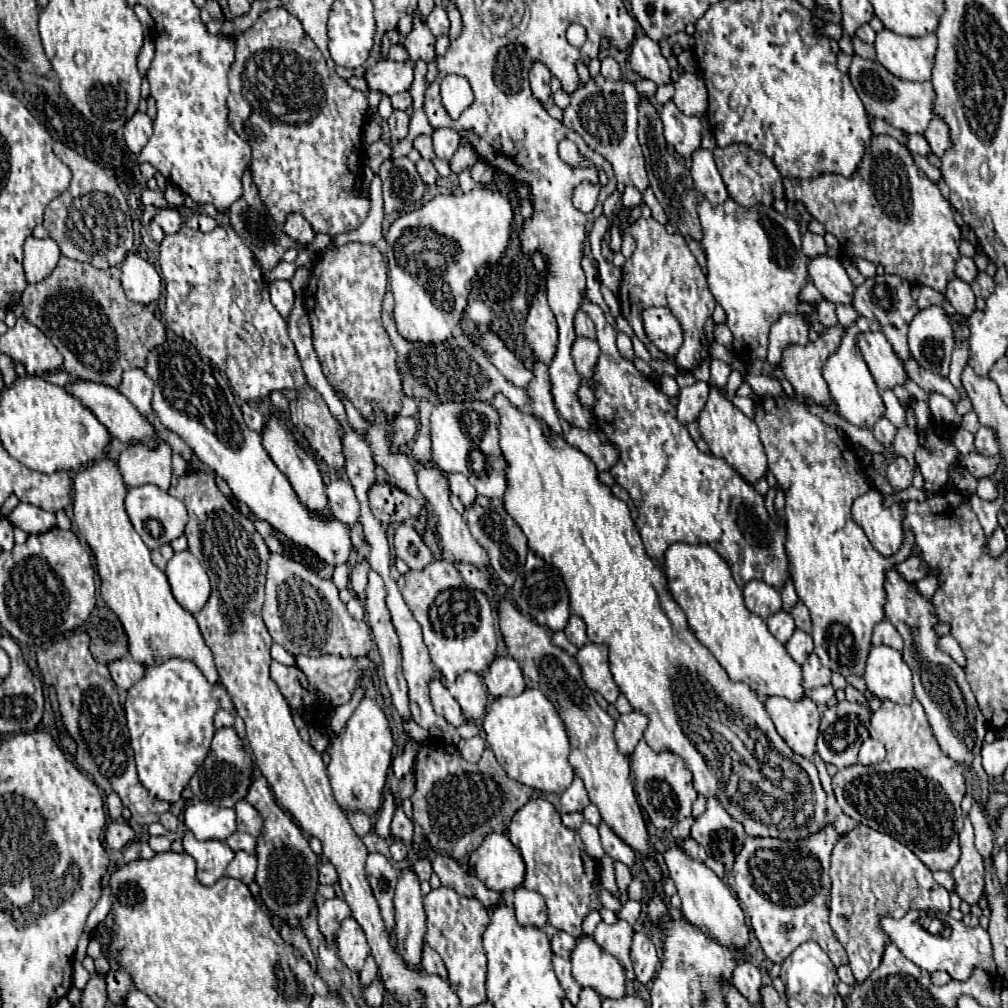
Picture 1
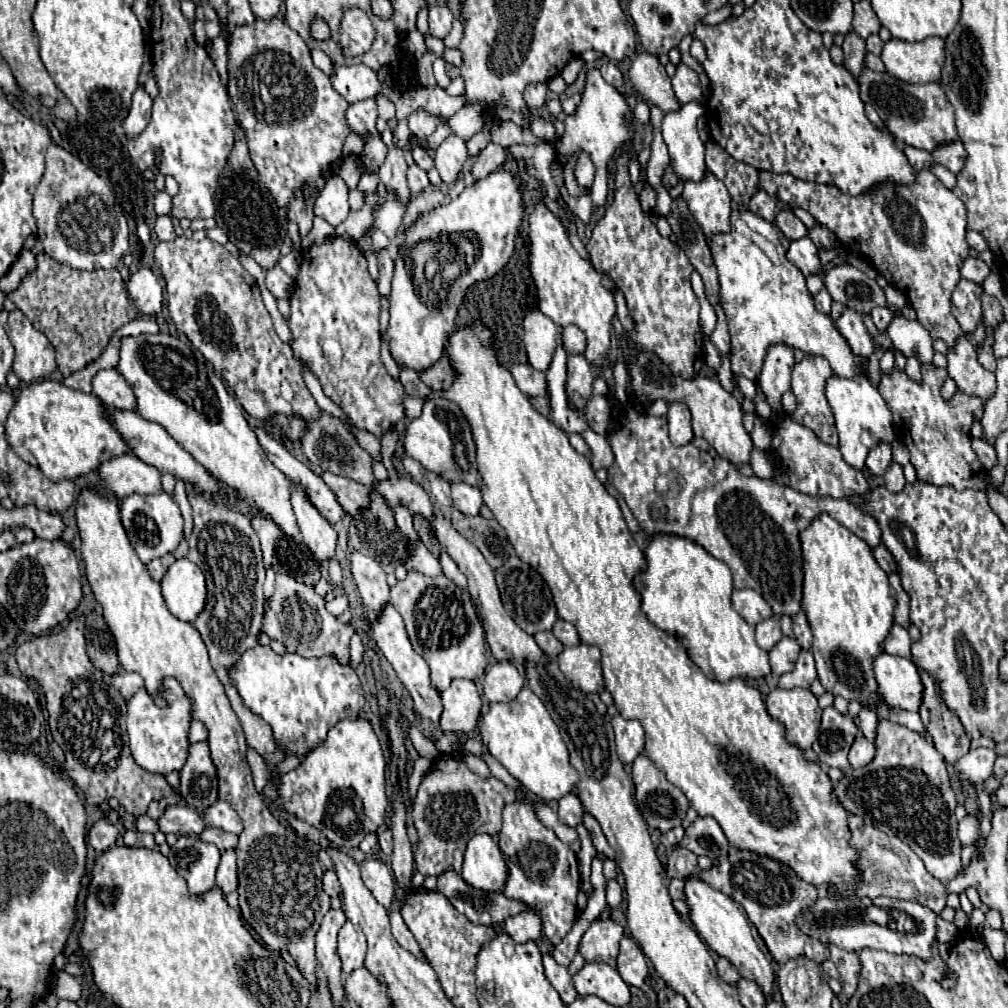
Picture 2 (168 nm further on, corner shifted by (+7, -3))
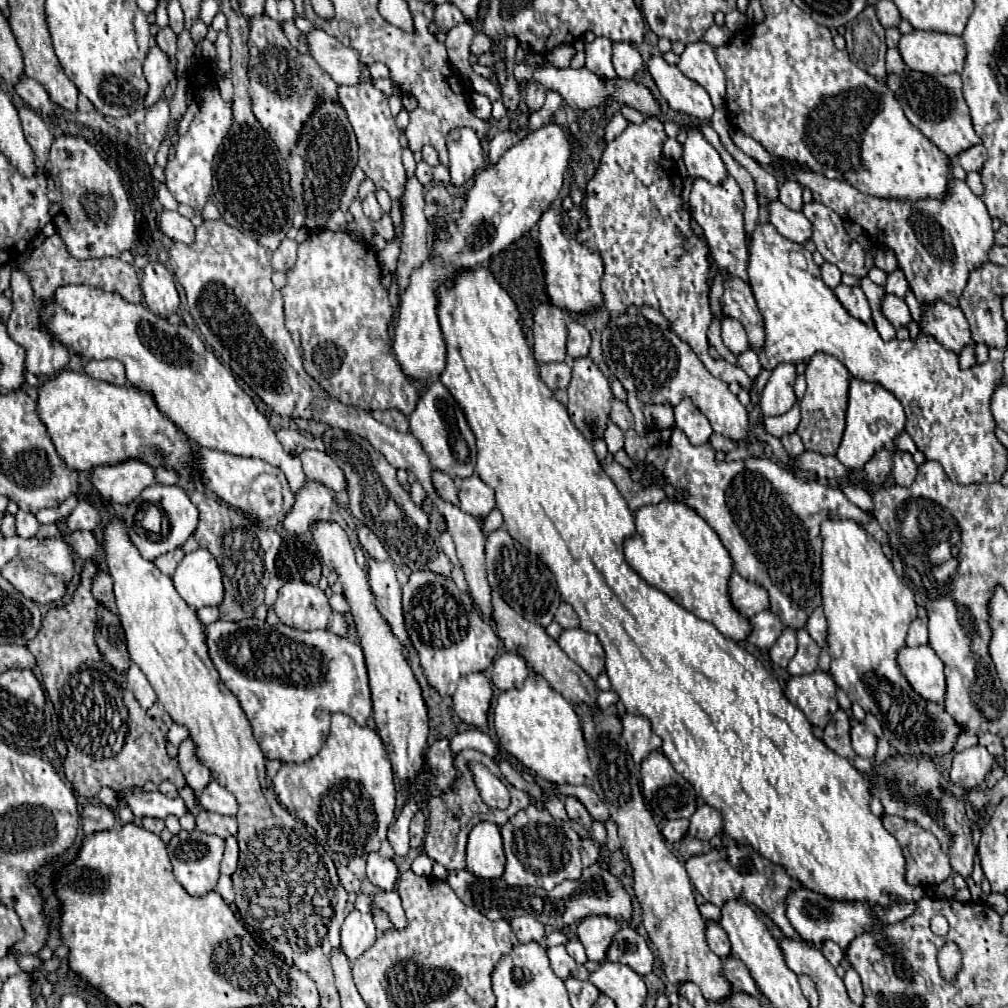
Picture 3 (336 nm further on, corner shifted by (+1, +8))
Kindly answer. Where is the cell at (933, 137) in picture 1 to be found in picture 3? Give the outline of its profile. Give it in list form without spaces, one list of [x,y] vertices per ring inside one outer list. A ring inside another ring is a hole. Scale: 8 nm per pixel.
[[[975,145],[971,149],[967,149],[965,153],[961,153],[957,159],[955,159],[967,173],[969,171],[981,171],[981,165],[985,165],[987,161],[987,149],[983,145]]]

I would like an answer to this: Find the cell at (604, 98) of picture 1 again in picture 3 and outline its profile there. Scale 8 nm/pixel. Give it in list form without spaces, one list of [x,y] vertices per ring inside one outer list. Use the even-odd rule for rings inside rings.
[[[595,37],[595,41],[585,43],[585,67],[607,79],[615,77],[615,69],[611,65],[611,47],[613,43],[605,37]]]

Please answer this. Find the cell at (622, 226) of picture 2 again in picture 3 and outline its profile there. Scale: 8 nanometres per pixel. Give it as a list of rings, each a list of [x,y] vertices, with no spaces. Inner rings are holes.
[[[651,117],[651,119],[645,119],[641,125],[629,123],[621,135],[617,135],[611,143],[607,143],[607,147],[605,147],[605,151],[603,151],[603,157],[601,157],[601,163],[599,163],[595,175],[589,179],[587,189],[585,189],[585,209],[587,209],[589,227],[587,227],[585,231],[579,231],[579,233],[577,233],[577,241],[581,241],[585,247],[589,247],[589,249],[593,249],[593,251],[599,249],[599,255],[601,255],[603,267],[605,267],[605,269],[603,269],[603,277],[601,277],[603,305],[605,305],[605,309],[607,309],[611,315],[621,315],[621,313],[625,313],[625,309],[627,309],[629,305],[637,305],[637,307],[649,305],[649,307],[661,311],[661,313],[671,321],[671,325],[673,325],[671,331],[677,333],[685,343],[691,345],[691,349],[697,353],[697,357],[703,361],[703,365],[705,365],[715,377],[719,377],[719,379],[723,379],[723,381],[727,381],[727,383],[737,381],[741,387],[751,389],[755,381],[753,381],[741,367],[729,365],[729,361],[725,361],[725,359],[713,359],[713,357],[707,353],[707,349],[709,349],[709,343],[707,343],[707,329],[709,329],[711,319],[713,319],[713,317],[711,317],[711,309],[709,309],[709,255],[711,255],[711,253],[709,253],[709,245],[705,243],[705,239],[697,237],[695,231],[691,229],[691,213],[689,213],[689,209],[683,207],[683,199],[681,199],[683,181],[681,181],[681,177],[679,177],[677,165],[675,165],[673,159],[663,157],[663,143],[665,143],[665,141],[667,141],[667,135],[665,135],[665,131],[663,131],[663,123],[661,123],[659,119],[653,119],[653,117]]]

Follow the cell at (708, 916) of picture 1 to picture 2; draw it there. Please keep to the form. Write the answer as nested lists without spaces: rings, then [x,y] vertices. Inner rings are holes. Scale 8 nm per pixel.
[[[691,874],[689,878],[685,878],[685,904],[689,906],[689,920],[695,926],[699,938],[719,956],[727,958],[735,968],[739,968],[739,974],[747,980],[753,980],[761,986],[761,990],[765,992],[765,998],[769,1000],[773,994],[773,984],[775,984],[775,976],[773,976],[773,968],[767,960],[767,956],[757,948],[757,942],[751,936],[751,928],[747,922],[747,916],[739,910],[739,906],[731,900],[731,896],[711,888],[711,884],[707,884],[705,880],[701,880],[697,874]]]

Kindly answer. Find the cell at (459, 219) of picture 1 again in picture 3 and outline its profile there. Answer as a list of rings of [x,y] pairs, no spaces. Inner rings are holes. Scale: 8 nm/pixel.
[[[547,123],[513,145],[495,165],[475,175],[475,185],[469,189],[461,211],[451,211],[447,215],[447,231],[453,235],[451,243],[433,243],[429,259],[413,271],[407,291],[401,295],[393,351],[401,371],[409,379],[427,381],[431,375],[441,375],[447,363],[445,341],[437,321],[437,287],[451,287],[459,269],[477,267],[529,231],[559,195],[569,159],[569,135],[561,125]]]

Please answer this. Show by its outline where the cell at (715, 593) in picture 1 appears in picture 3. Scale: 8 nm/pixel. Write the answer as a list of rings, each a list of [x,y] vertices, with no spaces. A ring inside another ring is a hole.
[[[663,499],[657,505],[639,507],[633,515],[637,527],[635,535],[623,543],[625,559],[631,569],[699,619],[713,623],[725,637],[745,641],[751,629],[749,619],[733,609],[727,593],[733,561],[707,521],[679,499]]]

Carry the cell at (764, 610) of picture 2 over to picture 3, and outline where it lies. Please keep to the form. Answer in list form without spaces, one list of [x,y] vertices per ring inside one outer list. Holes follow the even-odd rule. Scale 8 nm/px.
[[[733,571],[729,579],[729,599],[733,607],[743,615],[743,617],[753,617],[759,611],[769,609],[769,595],[763,587],[743,579],[739,573]]]

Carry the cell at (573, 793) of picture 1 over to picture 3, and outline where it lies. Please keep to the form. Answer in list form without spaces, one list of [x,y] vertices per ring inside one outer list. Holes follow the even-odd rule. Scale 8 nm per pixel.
[[[567,797],[567,799],[565,799],[565,809],[567,809],[567,815],[569,815],[573,821],[577,821],[579,825],[583,825],[585,829],[591,831],[591,823],[593,823],[593,819],[591,819],[591,815],[587,813],[587,809],[583,807],[583,803],[581,803],[579,799],[575,799],[575,797]]]

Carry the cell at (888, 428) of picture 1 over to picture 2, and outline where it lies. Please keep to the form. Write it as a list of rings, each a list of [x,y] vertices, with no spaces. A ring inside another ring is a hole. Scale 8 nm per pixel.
[[[883,440],[875,448],[871,448],[871,452],[867,456],[867,470],[869,470],[869,474],[883,476],[883,472],[891,464],[891,454],[893,454],[891,452],[891,444],[883,442]]]

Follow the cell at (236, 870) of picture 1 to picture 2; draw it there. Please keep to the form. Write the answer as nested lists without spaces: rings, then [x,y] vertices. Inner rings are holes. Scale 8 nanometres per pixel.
[[[225,850],[221,854],[221,864],[217,868],[217,886],[223,892],[237,890],[237,858],[235,858],[235,850]]]

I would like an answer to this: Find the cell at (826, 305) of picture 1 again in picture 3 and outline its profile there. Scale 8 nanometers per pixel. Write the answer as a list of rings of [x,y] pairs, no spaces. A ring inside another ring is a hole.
[[[827,261],[821,265],[821,277],[823,277],[825,285],[831,287],[831,289],[841,283],[841,271],[835,265],[829,265]]]

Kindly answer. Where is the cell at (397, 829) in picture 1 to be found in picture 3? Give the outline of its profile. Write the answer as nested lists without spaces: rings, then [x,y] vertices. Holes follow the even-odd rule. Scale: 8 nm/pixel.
[[[417,815],[417,817],[411,821],[411,847],[413,847],[413,849],[421,847],[423,837],[425,837],[425,817],[423,817],[423,815]]]

